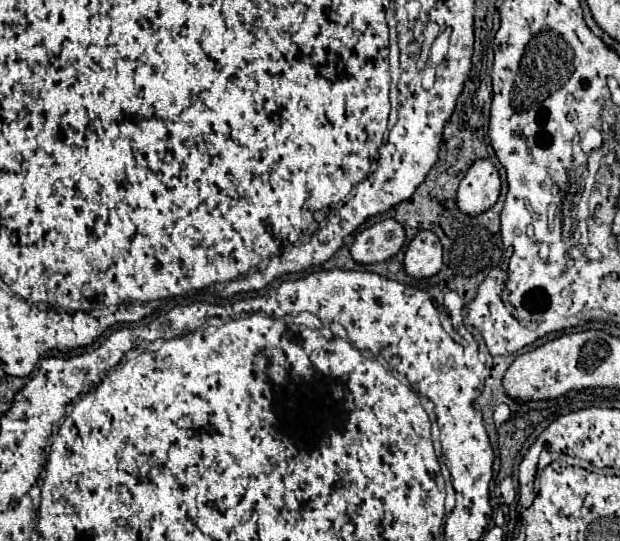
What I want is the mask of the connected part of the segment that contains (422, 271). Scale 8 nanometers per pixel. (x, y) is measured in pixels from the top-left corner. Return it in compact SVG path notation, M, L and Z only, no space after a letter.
M419 231L407 247L403 267L407 275L417 279L439 273L439 269L443 267L439 237L433 231Z

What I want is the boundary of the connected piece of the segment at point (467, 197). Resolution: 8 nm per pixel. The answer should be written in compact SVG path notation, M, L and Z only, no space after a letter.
M477 159L457 189L457 205L467 215L479 215L495 205L501 191L501 179L491 159Z

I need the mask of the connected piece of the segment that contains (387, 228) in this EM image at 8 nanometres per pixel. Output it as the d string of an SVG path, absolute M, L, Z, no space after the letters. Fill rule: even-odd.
M385 219L355 235L351 257L357 263L377 263L397 255L405 241L405 227L395 219Z

